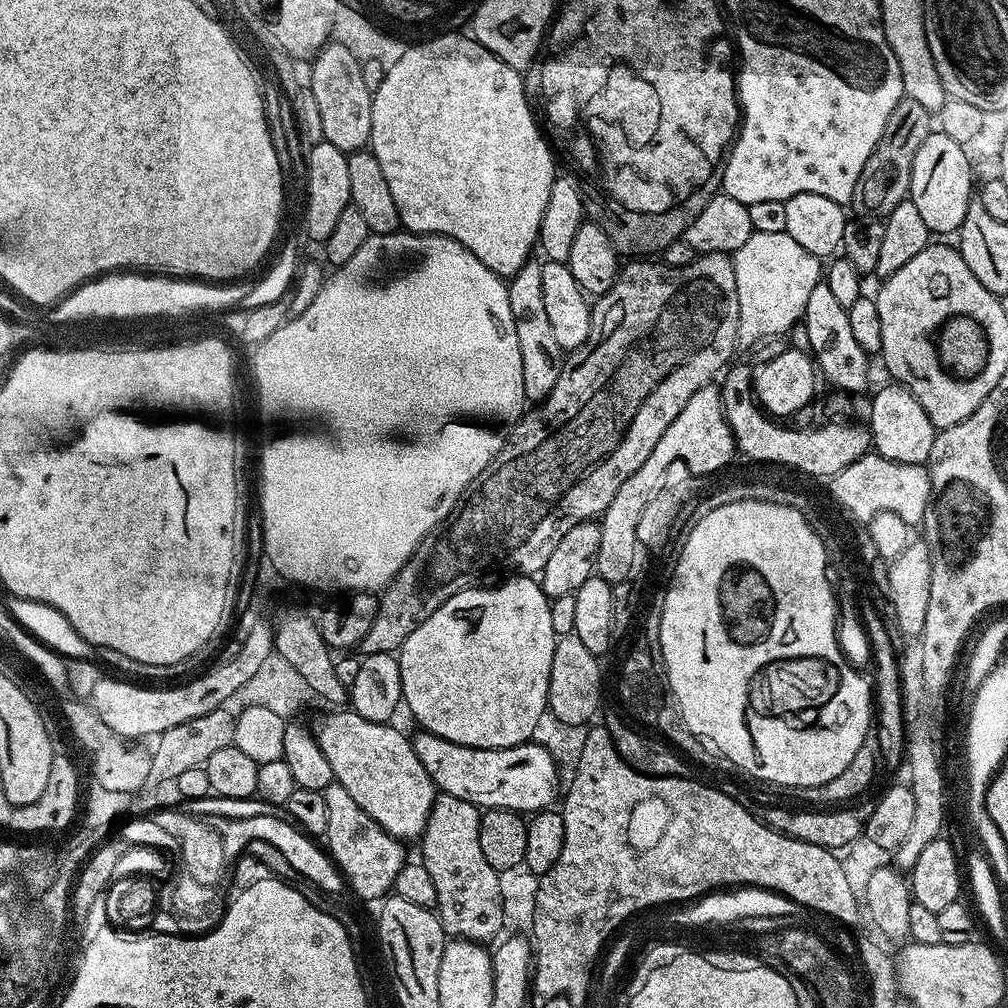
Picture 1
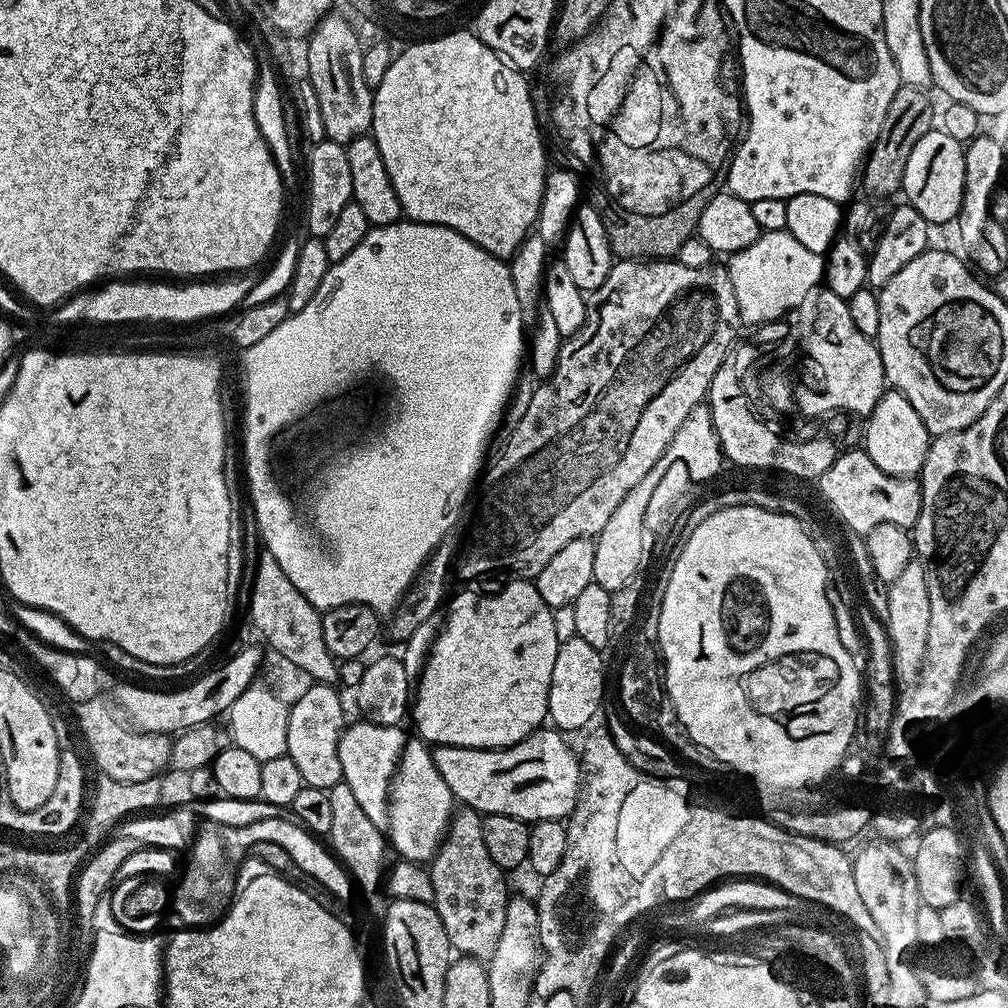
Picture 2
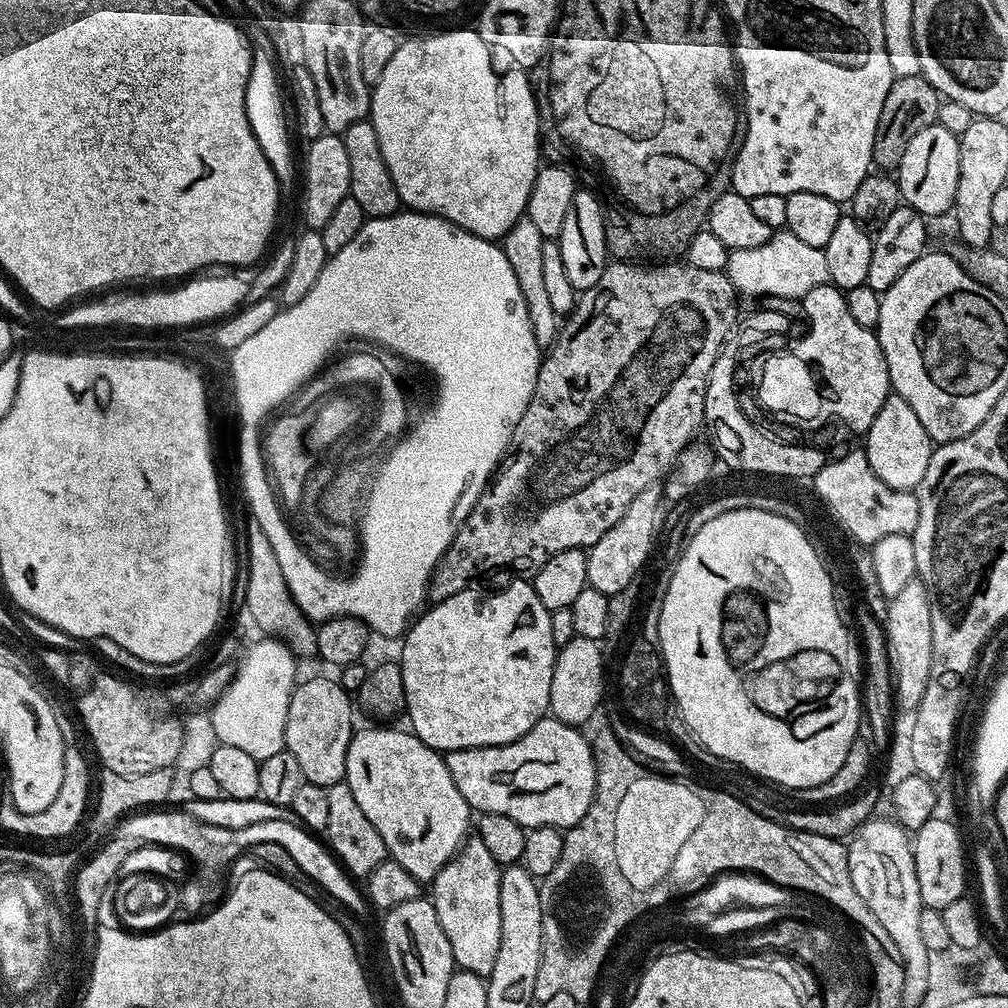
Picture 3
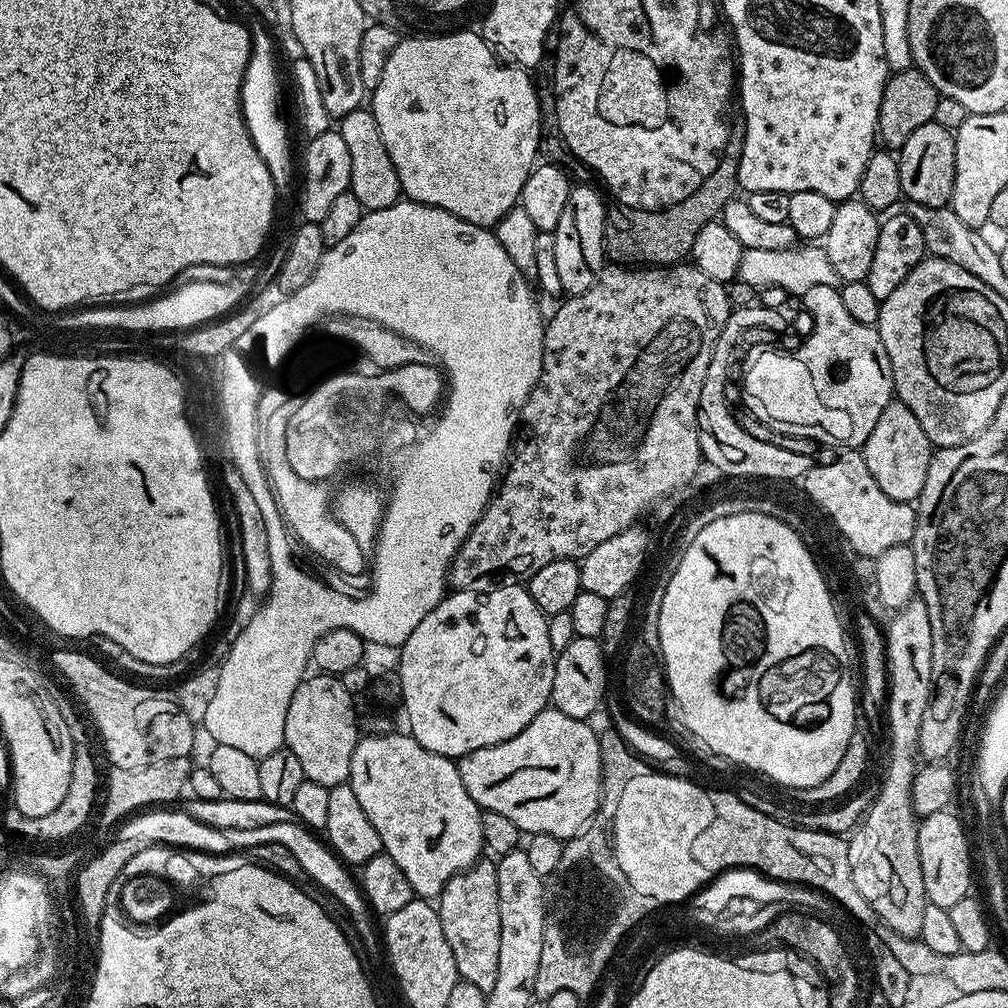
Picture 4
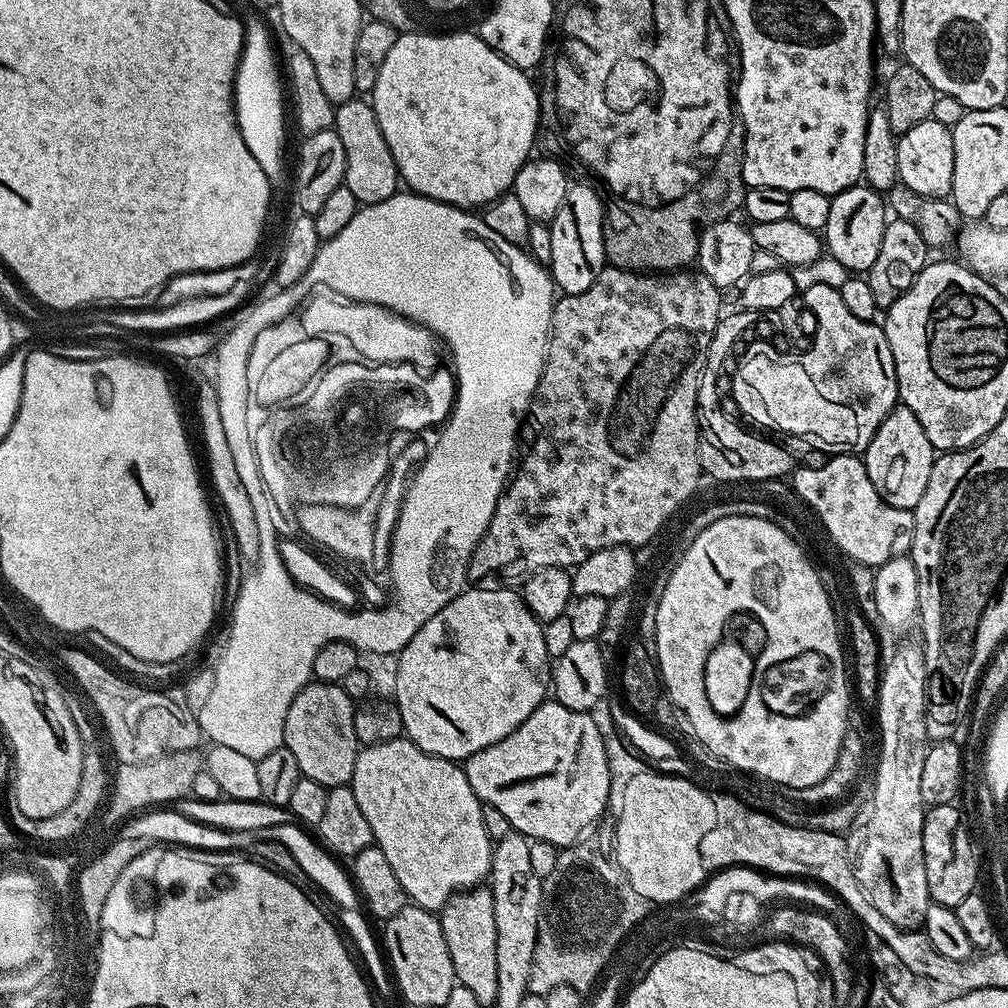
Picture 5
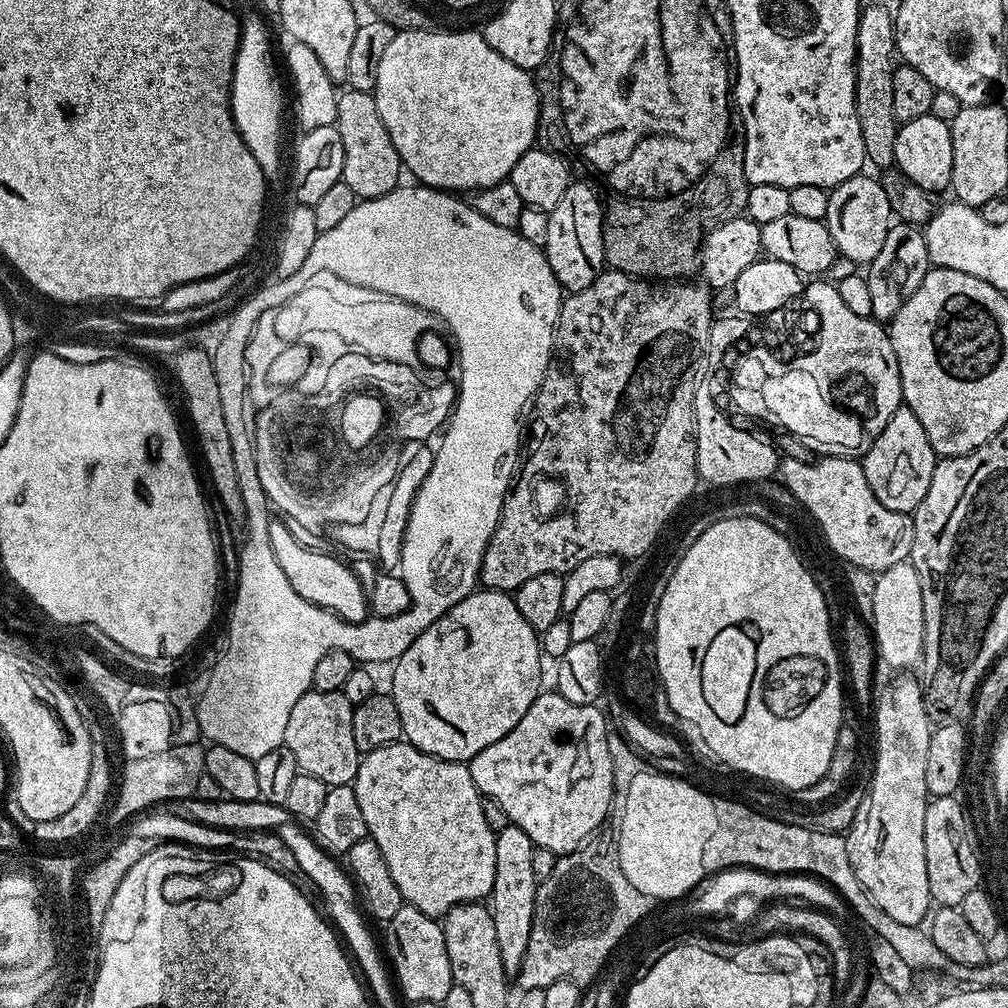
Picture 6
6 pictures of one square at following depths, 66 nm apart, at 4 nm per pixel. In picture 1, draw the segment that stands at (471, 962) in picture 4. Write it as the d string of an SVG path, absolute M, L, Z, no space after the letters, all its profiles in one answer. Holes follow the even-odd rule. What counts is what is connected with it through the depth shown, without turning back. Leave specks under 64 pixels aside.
M443 794L437 795L432 806L432 815L428 817L428 825L424 827L424 835L419 837L422 862L430 879L434 881L436 902L434 911L440 917L440 924L449 937L477 942L495 941L506 928L503 914L503 900L499 885L500 873L486 862L482 854L482 846L478 846L478 826L480 825L481 809L475 804L466 802L466 798L454 798Z

